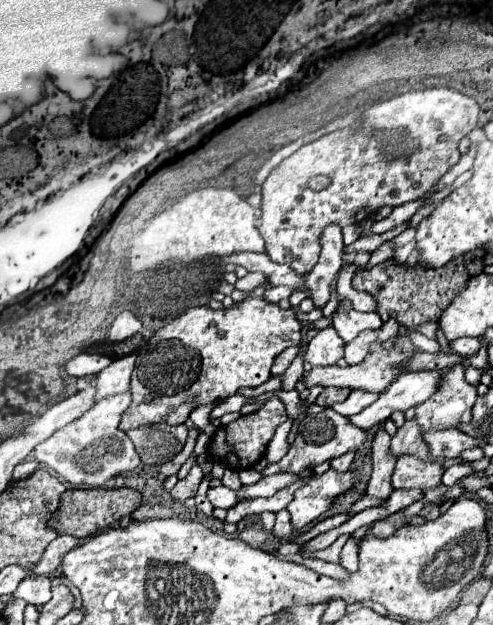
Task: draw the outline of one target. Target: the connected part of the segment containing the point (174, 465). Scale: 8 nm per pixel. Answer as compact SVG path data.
M197 427L189 429L189 439L185 441L185 447L181 449L181 453L179 453L175 459L171 459L171 461L167 461L165 465L161 465L161 477L175 475L175 473L181 469L181 465L183 465L183 463L189 459L189 455L193 453L193 447L195 447L195 443L197 443L195 437L199 437L199 429L197 429Z

